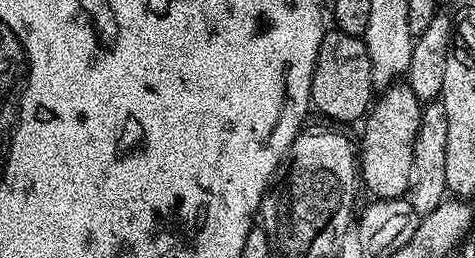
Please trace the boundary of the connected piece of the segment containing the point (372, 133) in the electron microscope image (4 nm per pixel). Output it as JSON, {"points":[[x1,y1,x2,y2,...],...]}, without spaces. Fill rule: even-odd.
{"points":[[404,80,385,87,377,95,365,119,366,131,360,146,360,182,374,193,375,199,400,198,409,191,412,176,412,148,416,144,414,106,418,103,416,92]]}

